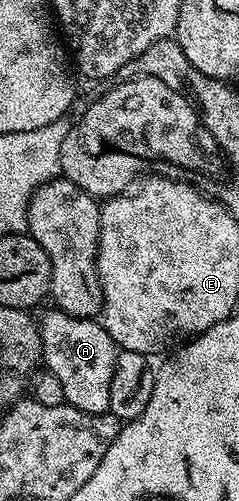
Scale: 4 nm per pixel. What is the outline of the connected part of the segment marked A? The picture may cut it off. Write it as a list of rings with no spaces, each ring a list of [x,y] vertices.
[[[51,309],[39,316],[40,350],[42,363],[52,370],[60,382],[63,402],[91,415],[102,415],[110,405],[110,377],[114,377],[114,365],[118,348],[103,322],[96,319],[75,319],[65,311]]]

